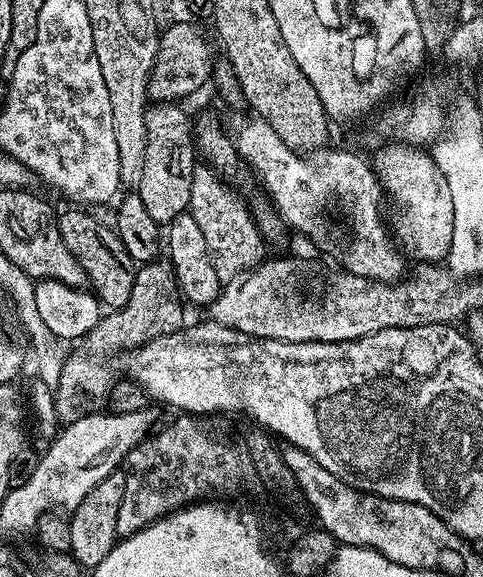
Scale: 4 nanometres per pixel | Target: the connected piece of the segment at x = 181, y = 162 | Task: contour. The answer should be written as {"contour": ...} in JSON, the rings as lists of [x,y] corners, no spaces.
{"contour":[[[151,103],[145,113],[147,140],[145,141],[145,165],[141,169],[141,181],[137,185],[142,204],[153,221],[169,225],[187,211],[189,192],[193,189],[193,169],[197,166],[197,148],[193,134],[193,122],[182,111],[179,103]]]}

